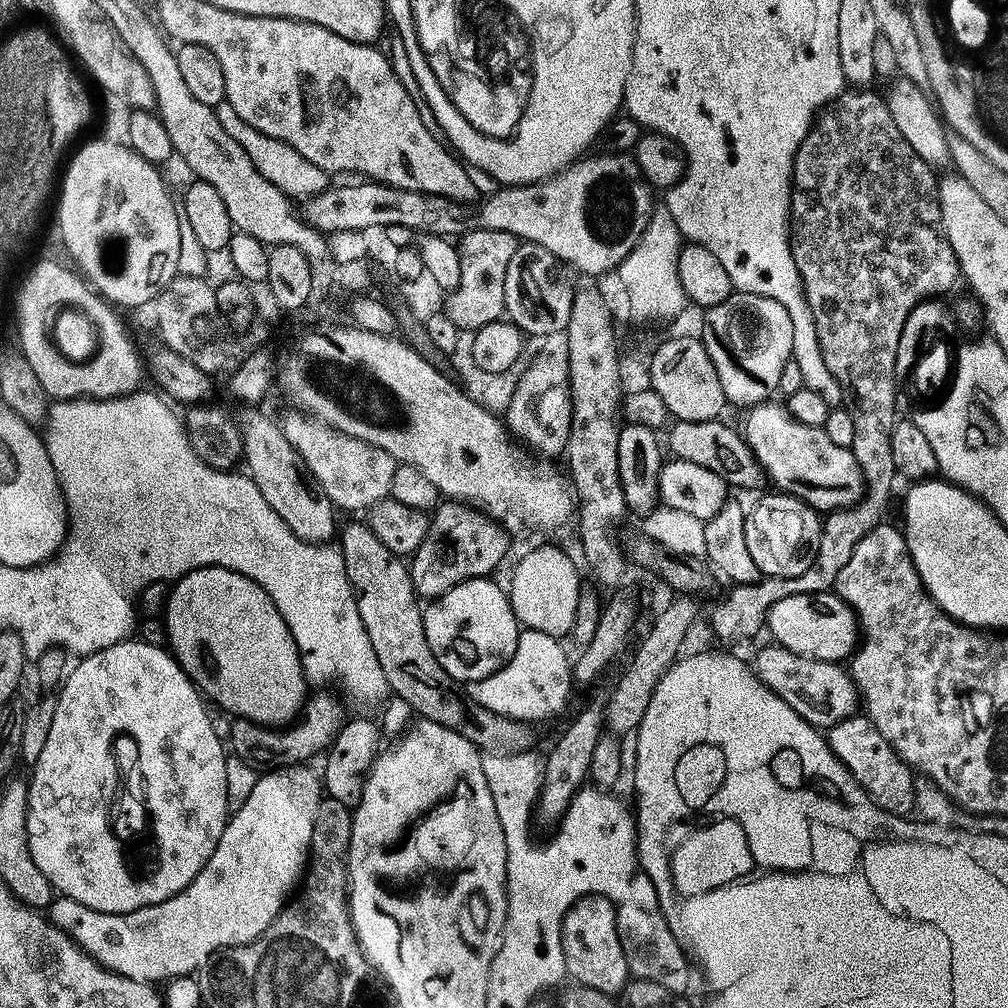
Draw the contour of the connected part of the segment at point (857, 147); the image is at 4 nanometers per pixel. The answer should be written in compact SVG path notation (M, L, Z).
M845 90L841 92L837 100L833 100L827 108L823 109L816 117L814 127L808 131L806 138L801 140L800 149L796 151L796 157L792 163L790 239L792 242L792 253L794 254L794 266L798 266L798 274L804 287L804 297L814 314L816 333L818 334L818 346L822 350L822 358L828 356L828 360L892 360L892 354L898 354L898 338L902 338L902 326L906 326L906 318L910 318L910 310L914 310L914 306L918 306L924 300L930 300L944 294L940 292L950 291L955 286L956 280L958 284L958 281L961 279L960 267L956 261L954 250L944 236L944 229L940 227L940 190L938 187L937 173L934 171L932 165L926 163L922 158L918 158L918 154L914 154L914 150L910 150L910 142L906 142L906 138L902 138L902 133L898 130L898 126L894 126L894 118L890 118L890 110L888 109L885 97L883 95L875 96L874 93L868 91L872 90Z

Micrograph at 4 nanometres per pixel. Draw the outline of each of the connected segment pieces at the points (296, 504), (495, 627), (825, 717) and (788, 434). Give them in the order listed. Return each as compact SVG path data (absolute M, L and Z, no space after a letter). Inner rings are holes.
M238 412L237 421L243 438L242 457L246 472L270 505L270 510L290 526L298 538L308 544L327 544L337 535L337 509L331 498L323 492L315 480L311 479L301 462L300 455L286 441L279 423L258 412Z
M492 578L467 580L446 590L446 594L437 596L423 609L425 638L429 648L433 651L439 666L442 666L442 670L454 681L481 680L494 674L506 662L510 662L510 658L514 658L514 650L518 646L522 625L514 614L507 591L503 587L500 589L494 581L495 579Z
M768 642L765 648L756 652L756 661L750 667L758 679L782 698L808 724L827 730L848 716L858 712L858 693L856 684L839 663L831 660L815 660L802 654L794 654L775 642Z
M783 403L754 404L743 413L742 435L763 475L769 476L781 493L801 498L821 513L849 508L864 495L864 478L855 462L855 451L831 441L823 428L806 426L789 414Z

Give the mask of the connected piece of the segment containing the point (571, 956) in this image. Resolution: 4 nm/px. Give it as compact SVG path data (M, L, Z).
M583 896L577 900L562 922L562 950L568 967L567 975L573 976L577 985L609 994L623 993L630 973L626 954L622 954L622 942L618 942L613 901L604 896Z

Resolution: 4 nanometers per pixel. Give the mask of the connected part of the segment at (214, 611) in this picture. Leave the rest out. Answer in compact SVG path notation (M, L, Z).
M206 566L185 572L172 586L162 612L167 647L193 684L213 705L216 703L218 707L233 712L233 717L265 726L293 723L304 707L310 685L304 678L290 626L286 626L282 614L278 614L278 606L274 606L270 594L266 594L258 582L222 566Z

